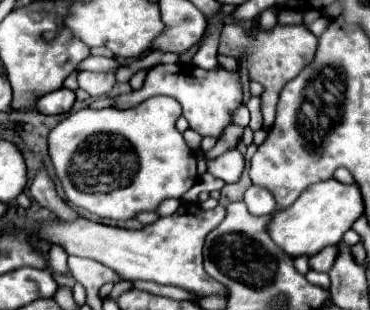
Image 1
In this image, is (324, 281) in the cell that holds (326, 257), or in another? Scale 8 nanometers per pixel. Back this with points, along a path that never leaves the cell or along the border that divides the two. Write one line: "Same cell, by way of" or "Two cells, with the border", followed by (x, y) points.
Two cells, with the border (311, 269), (315, 270), (316, 272), (329, 273)

